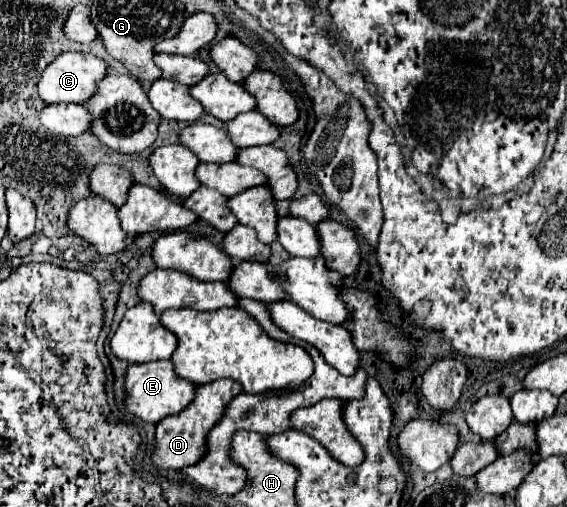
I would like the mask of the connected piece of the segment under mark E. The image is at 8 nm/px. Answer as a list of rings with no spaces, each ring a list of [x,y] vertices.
[[[156,360],[146,364],[130,364],[124,374],[124,408],[144,422],[160,422],[164,416],[180,412],[184,404],[194,398],[194,384],[174,374],[170,360]]]

